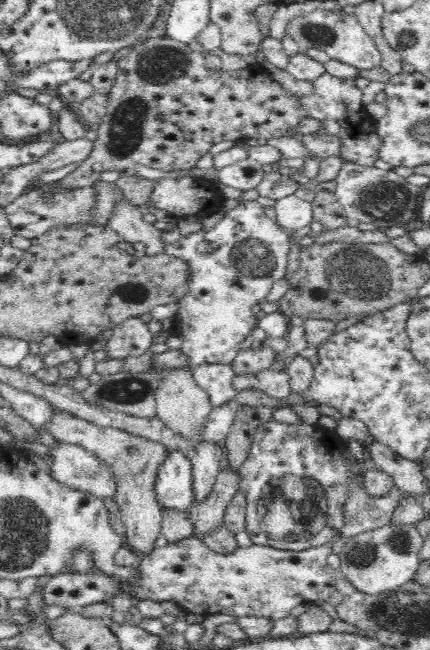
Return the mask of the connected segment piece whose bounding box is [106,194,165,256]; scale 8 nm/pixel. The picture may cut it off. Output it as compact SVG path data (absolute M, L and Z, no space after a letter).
M123 194L106 226L128 243L146 244L147 254L150 256L164 253L165 244L161 240L161 232L144 221L145 213L145 209L126 201Z

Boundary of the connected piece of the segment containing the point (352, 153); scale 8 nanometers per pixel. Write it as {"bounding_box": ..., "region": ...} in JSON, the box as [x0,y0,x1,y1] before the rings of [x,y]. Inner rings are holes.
{"bounding_box":[299,72,380,167],"region":[[[325,72],[312,85],[312,94],[299,100],[304,112],[322,120],[322,132],[332,132],[332,136],[343,140],[339,151],[344,160],[354,160],[364,167],[374,166],[379,160],[380,150],[380,137],[376,133],[377,120],[370,117],[362,105],[362,90],[356,87],[356,78],[338,78]]]}

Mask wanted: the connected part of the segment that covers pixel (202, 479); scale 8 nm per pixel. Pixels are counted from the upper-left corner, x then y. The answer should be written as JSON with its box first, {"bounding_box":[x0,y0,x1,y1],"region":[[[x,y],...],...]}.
{"bounding_box":[191,441,224,505],"region":[[[206,441],[200,448],[194,458],[191,458],[193,466],[193,489],[194,489],[194,505],[203,503],[210,494],[214,486],[216,477],[222,470],[222,460],[224,453],[223,444],[212,441]]]}

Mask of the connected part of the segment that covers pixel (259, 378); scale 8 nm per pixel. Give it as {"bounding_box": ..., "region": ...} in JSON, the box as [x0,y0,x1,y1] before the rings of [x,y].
{"bounding_box":[233,368,292,400],"region":[[[271,368],[260,371],[257,375],[235,375],[233,385],[238,392],[246,388],[262,389],[268,396],[278,400],[286,400],[292,392],[288,373]]]}

